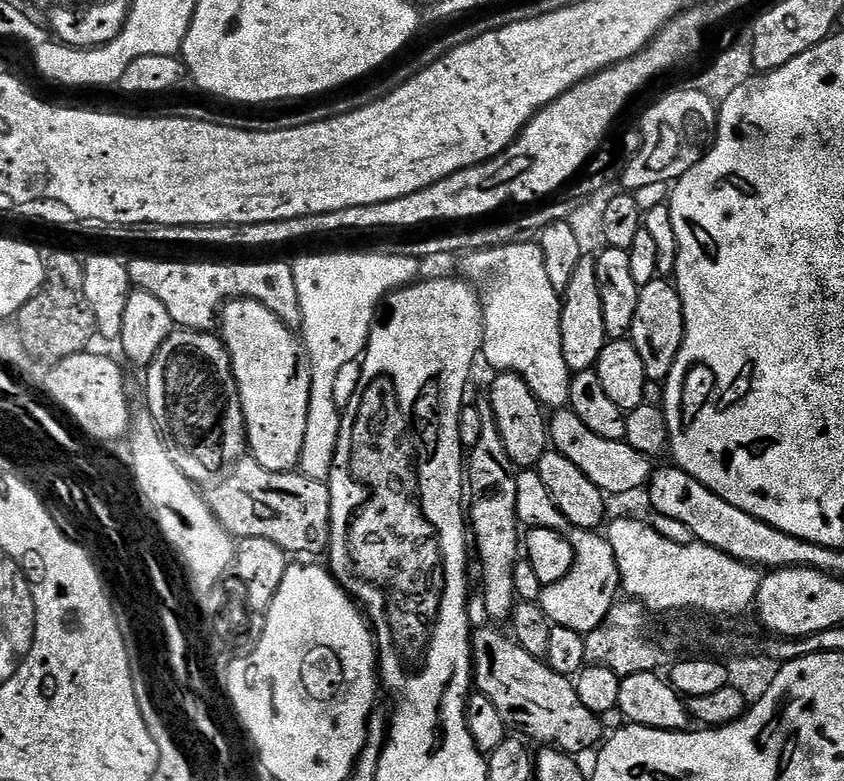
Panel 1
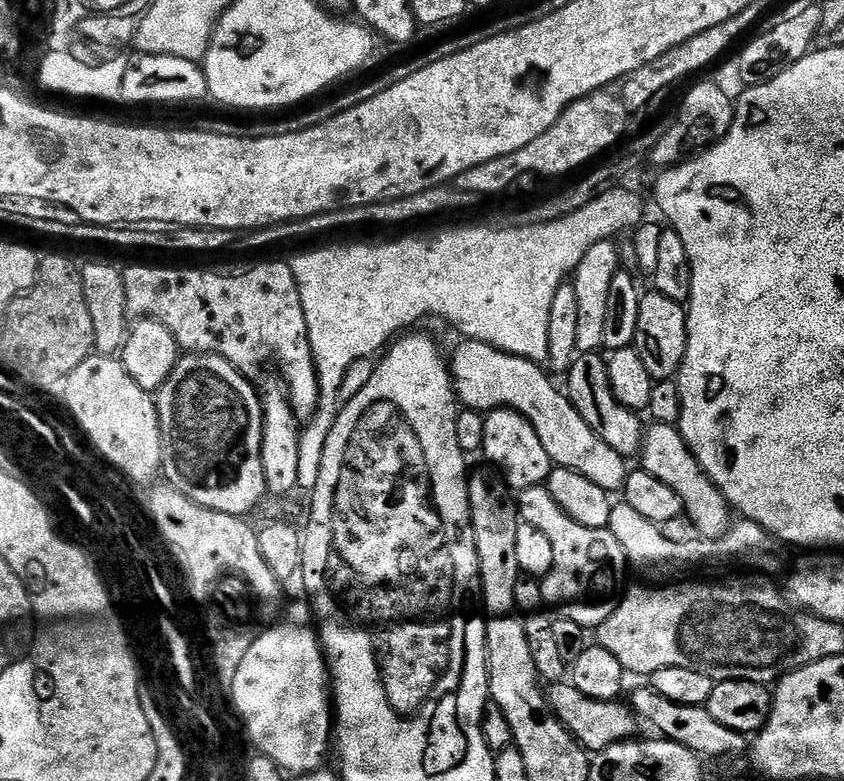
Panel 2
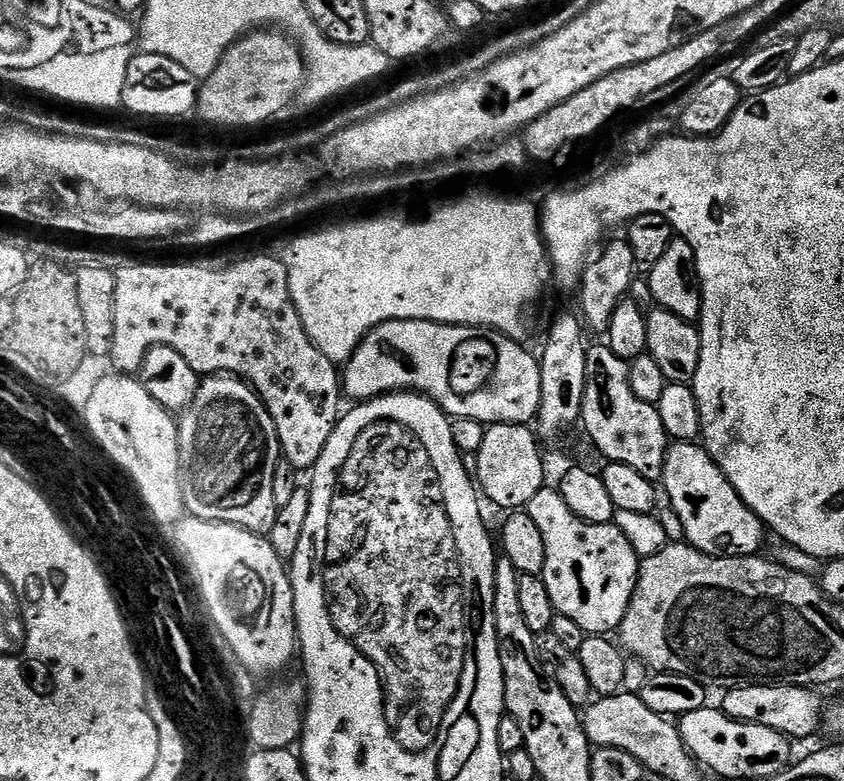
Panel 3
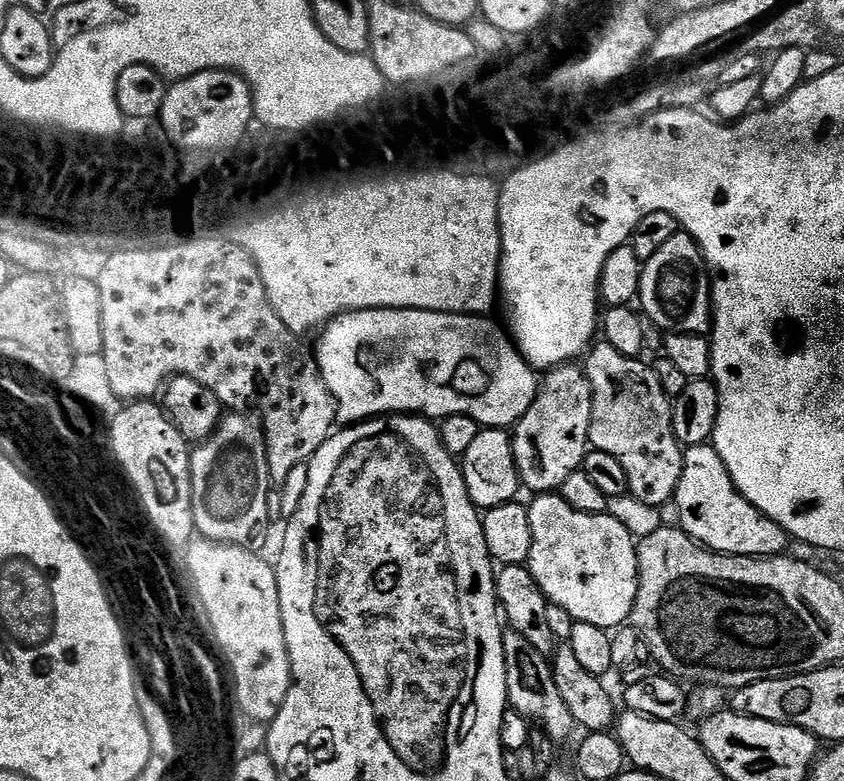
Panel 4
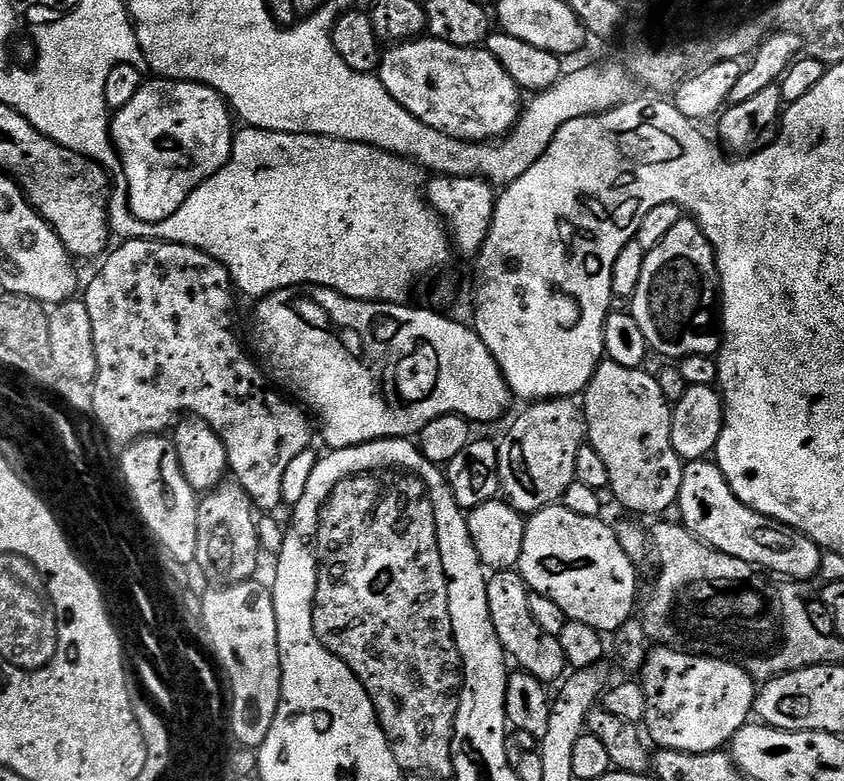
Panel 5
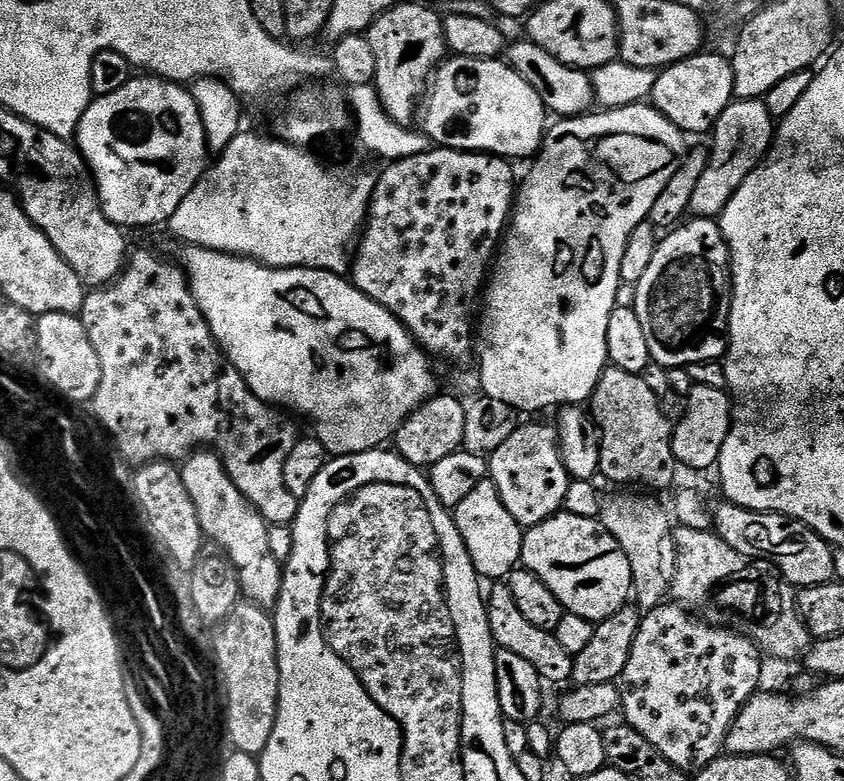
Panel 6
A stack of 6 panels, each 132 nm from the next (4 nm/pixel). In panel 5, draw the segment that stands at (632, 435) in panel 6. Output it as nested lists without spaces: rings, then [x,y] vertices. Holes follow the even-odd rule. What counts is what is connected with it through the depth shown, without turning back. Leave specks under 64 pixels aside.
[[[604,358],[596,368],[591,382],[588,383],[586,391],[582,396],[582,411],[586,421],[586,440],[592,449],[606,462],[606,470],[610,470],[610,492],[613,492],[626,507],[632,512],[664,512],[668,507],[675,505],[680,499],[682,490],[682,474],[684,473],[685,461],[680,459],[679,454],[674,450],[674,442],[670,438],[670,426],[672,425],[673,405],[663,396],[662,388],[657,377],[644,374],[641,367],[631,368],[630,366],[618,366],[618,362]]]

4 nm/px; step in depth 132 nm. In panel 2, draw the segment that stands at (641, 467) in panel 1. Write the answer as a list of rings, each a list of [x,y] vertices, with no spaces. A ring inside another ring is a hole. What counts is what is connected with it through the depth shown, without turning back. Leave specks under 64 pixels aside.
[[[465,339],[450,356],[452,387],[456,389],[457,401],[464,408],[474,408],[485,414],[493,408],[513,408],[522,414],[538,430],[546,454],[550,454],[553,465],[558,468],[573,468],[578,474],[590,478],[610,494],[623,489],[624,479],[630,468],[618,450],[610,450],[606,442],[578,414],[578,410],[563,391],[552,385],[553,377],[541,365],[521,356],[511,356],[481,340]]]

